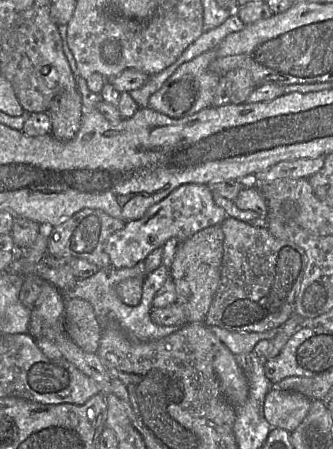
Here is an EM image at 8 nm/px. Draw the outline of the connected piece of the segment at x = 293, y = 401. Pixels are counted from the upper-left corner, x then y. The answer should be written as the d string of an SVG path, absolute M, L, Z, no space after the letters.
M271 387L264 401L264 416L272 428L294 431L307 416L311 399L307 396Z

